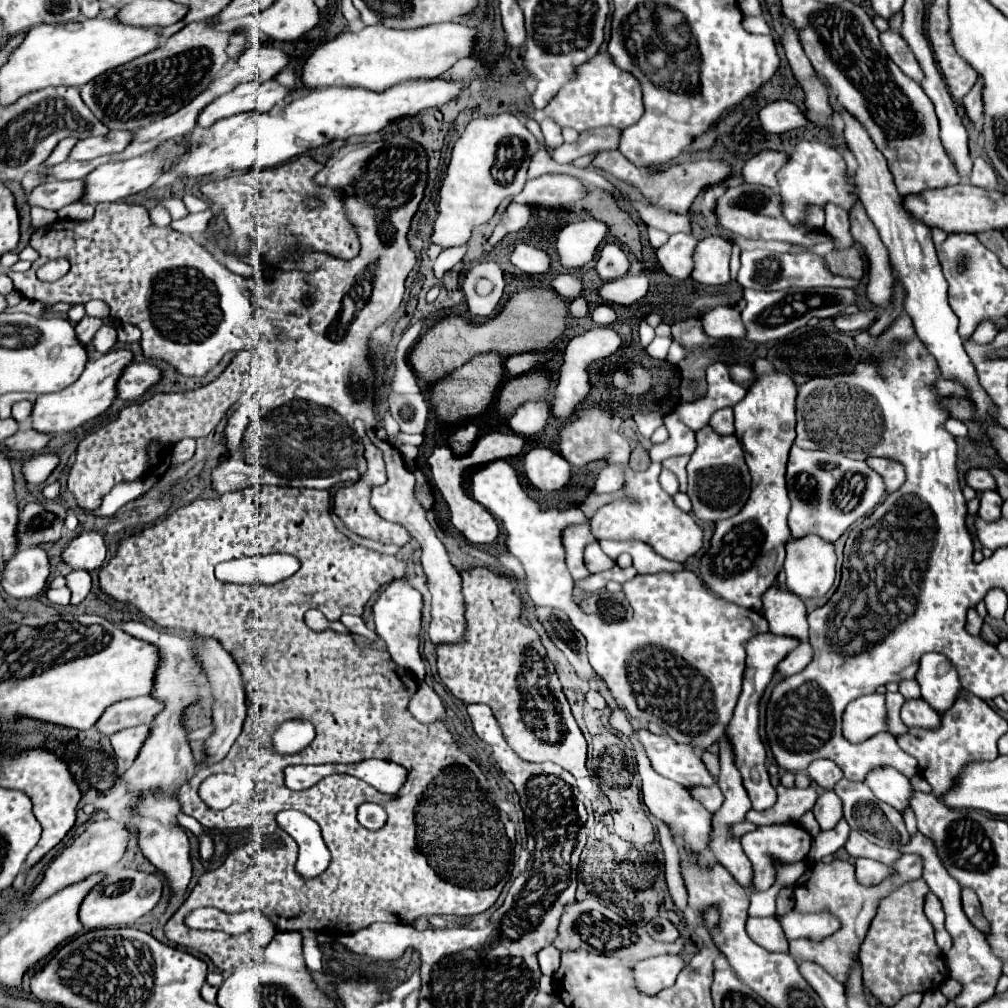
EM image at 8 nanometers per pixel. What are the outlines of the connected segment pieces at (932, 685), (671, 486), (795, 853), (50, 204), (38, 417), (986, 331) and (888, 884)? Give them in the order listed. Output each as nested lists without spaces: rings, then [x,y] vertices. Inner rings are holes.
[[[940,653],[922,655],[916,681],[922,689],[922,699],[926,699],[938,713],[950,709],[960,691],[960,681],[954,665]]]
[[[667,469],[661,471],[659,483],[663,490],[670,496],[675,495],[679,491],[679,483],[676,476]]]
[[[784,823],[784,825],[766,825],[766,827],[758,827],[756,831],[750,831],[746,835],[740,837],[742,849],[748,855],[748,859],[752,861],[754,867],[754,885],[758,891],[766,891],[772,883],[774,883],[774,865],[772,865],[772,857],[782,859],[782,861],[802,861],[808,857],[810,845],[812,845],[812,837],[808,831],[804,831],[800,825],[796,823]]]
[[[46,179],[38,187],[26,193],[26,203],[30,207],[42,207],[58,211],[64,205],[76,203],[84,191],[84,181],[54,181]]]
[[[112,351],[106,353],[94,361],[86,363],[86,369],[82,371],[82,375],[66,389],[58,391],[58,393],[46,393],[40,395],[34,403],[32,415],[30,415],[30,427],[38,433],[46,433],[46,435],[58,435],[58,433],[68,433],[74,431],[76,427],[84,425],[86,421],[98,417],[100,413],[104,413],[114,397],[116,397],[116,381],[122,373],[122,369],[132,361],[132,353],[130,351]]]
[[[986,321],[986,323],[980,323],[980,325],[978,325],[978,329],[976,329],[974,335],[972,335],[972,341],[978,343],[978,345],[986,345],[986,343],[990,343],[996,335],[998,335],[996,327]]]
[[[904,853],[892,865],[892,869],[898,871],[898,875],[892,881],[884,881],[878,887],[862,887],[862,885],[856,883],[854,865],[848,863],[848,861],[834,859],[828,865],[826,863],[812,863],[794,885],[794,899],[796,899],[794,909],[796,911],[830,911],[842,923],[842,927],[834,935],[830,935],[830,939],[822,939],[822,943],[814,943],[812,939],[794,939],[794,941],[790,941],[790,955],[796,957],[796,959],[816,961],[834,979],[844,983],[846,975],[852,967],[852,959],[858,953],[858,947],[860,947],[860,943],[862,943],[862,939],[868,931],[870,919],[874,917],[878,899],[888,895],[894,885],[900,885],[904,881],[912,881],[912,879],[920,879],[922,877],[922,859],[918,859],[918,855]]]

